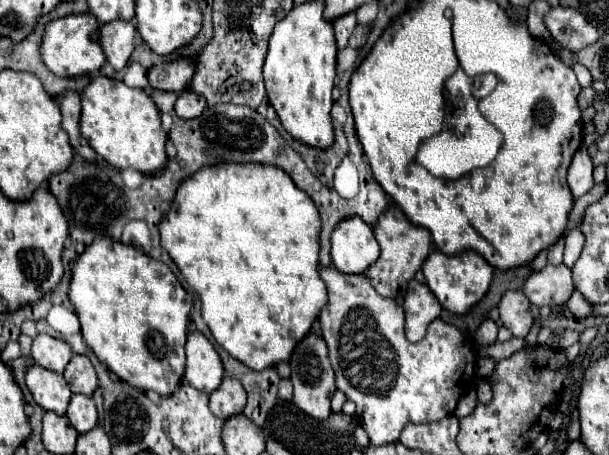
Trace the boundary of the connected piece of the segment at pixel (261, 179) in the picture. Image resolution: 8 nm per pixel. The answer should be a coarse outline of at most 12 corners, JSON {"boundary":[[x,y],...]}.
{"boundary":[[284,170],[180,182],[160,246],[214,340],[290,358],[326,304],[318,210]]}

